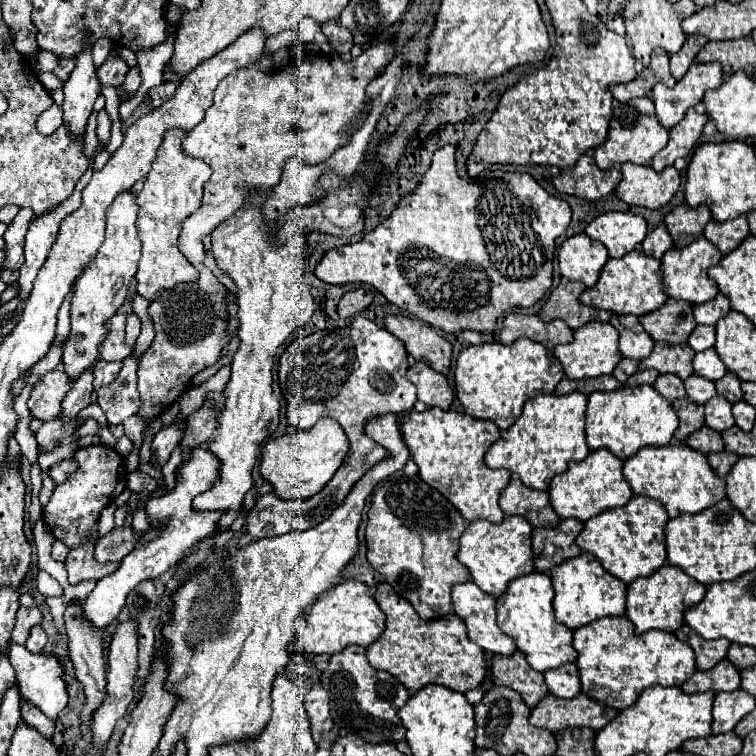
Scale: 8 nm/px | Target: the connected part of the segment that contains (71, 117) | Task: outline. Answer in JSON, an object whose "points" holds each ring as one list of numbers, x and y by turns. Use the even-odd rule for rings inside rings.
{"points":[[84,43,84,49,76,55,76,67,64,83,64,121,76,135,84,135,84,127,92,105,100,93,100,81,92,61,92,45]]}

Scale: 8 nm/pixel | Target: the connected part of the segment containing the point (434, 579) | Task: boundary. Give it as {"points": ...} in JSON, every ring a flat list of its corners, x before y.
{"points":[[402,471,394,473,392,477,384,479,372,497,372,507,368,511,368,525,366,525,366,545,368,545,368,561,370,565,384,575,386,583,400,593,400,597,408,599,416,613,422,619,438,619,452,611,450,589,456,583,468,581,468,569,456,559,458,539,466,529,464,517,458,509,442,497,436,489,426,485,418,475,406,477]]}

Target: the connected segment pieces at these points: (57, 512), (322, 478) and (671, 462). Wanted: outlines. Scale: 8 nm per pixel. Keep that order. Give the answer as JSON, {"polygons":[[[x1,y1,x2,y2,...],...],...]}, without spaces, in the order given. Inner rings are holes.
{"polygons":[[[102,443,80,447,74,453,74,459,78,463,78,469,54,489,52,499,42,509,42,519,48,525,50,533,68,547,76,547,84,537,96,539,98,515,102,507,106,507,126,489,126,467,124,459,116,453,116,449]],[[320,419,308,431,296,431,294,435,270,439,262,447,260,475,272,485,274,495,280,499,310,499,332,479,346,451,348,437,344,429,334,419]],[[678,443,664,447,642,447,636,455,624,461,624,477,634,495,662,501,668,517,700,513,726,497,726,483,712,473,706,455]]]}

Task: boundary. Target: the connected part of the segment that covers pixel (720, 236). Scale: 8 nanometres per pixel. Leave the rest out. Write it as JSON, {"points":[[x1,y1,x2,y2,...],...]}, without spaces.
{"points":[[740,215,736,219,730,219,726,223,710,221,704,229,704,237,714,243,722,255,728,255,728,251,734,251,746,237,748,237,748,221,746,215]]}

